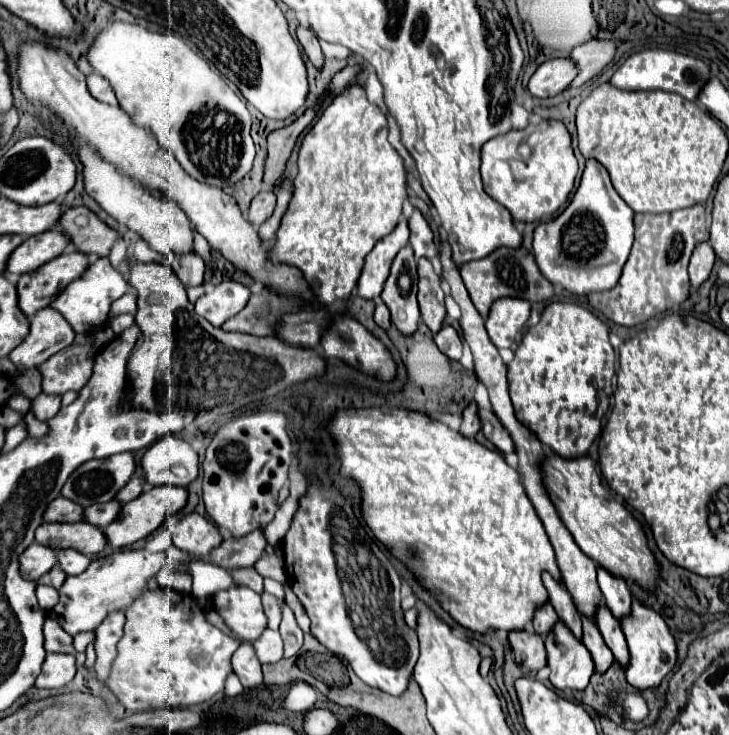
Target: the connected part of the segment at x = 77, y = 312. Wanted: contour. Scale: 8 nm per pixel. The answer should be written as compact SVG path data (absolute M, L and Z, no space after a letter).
M101 257L95 263L91 263L89 269L81 277L77 277L75 281L69 283L63 289L63 293L59 293L57 299L51 303L51 307L69 321L69 325L73 327L75 333L93 333L105 323L111 303L117 301L119 297L123 297L127 291L129 291L129 281L127 281L125 273L115 269L107 257Z

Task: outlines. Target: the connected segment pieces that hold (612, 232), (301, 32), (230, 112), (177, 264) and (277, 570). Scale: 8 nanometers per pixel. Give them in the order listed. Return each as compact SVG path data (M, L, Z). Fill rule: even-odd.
M589 159L579 189L567 209L557 219L535 227L533 255L537 267L553 285L559 283L577 295L611 289L619 281L633 245L633 209L617 195L607 179L607 169L597 159Z
M299 25L299 27L297 27L297 39L299 39L299 43L303 45L303 51L307 53L309 61L311 61L317 69L321 69L321 65L323 65L323 53L321 53L321 47L319 47L319 41L317 41L315 33L311 33L307 27Z
M113 19L91 41L87 59L97 73L109 79L119 105L133 121L149 127L193 179L227 187L249 173L255 145L249 135L251 115L247 105L183 37L155 33L141 25Z
M195 251L175 255L173 261L169 263L169 267L177 273L177 277L181 279L183 285L201 285L201 281L203 281L205 263L203 263L201 255Z
M271 549L269 553L265 553L265 557L257 563L257 573L263 577L273 577L277 581L283 583L283 575L285 575L285 563L275 555L275 551Z

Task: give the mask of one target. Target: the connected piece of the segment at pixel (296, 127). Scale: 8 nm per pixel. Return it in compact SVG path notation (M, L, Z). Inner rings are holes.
M323 97L317 99L315 107L305 109L305 113L301 117L297 117L291 125L285 125L281 129L275 129L269 133L267 137L267 147L269 147L269 155L267 155L267 163L265 163L265 177L263 181L269 183L271 187L277 187L277 179L283 177L285 173L285 163L295 147L295 141L299 137L299 133L313 121L315 113L317 113L317 105L323 101Z

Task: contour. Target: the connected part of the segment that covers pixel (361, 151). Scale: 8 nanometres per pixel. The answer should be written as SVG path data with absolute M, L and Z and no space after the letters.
M351 85L351 87L349 87L347 91L343 91L341 95L333 97L331 105L323 111L321 119L313 125L313 129L311 129L311 131L305 135L305 139L303 139L303 145L301 145L301 151L299 151L299 173L297 173L297 177L295 177L295 181L293 181L293 183L295 183L293 199L291 199L289 209L285 211L285 215L283 215L283 219L281 219L281 225L279 225L279 231L277 231L277 237L275 237L275 245L267 251L267 261L273 263L273 265L287 263L287 265L297 267L297 269L303 273L305 281L309 283L309 289L311 289L311 293L313 293L313 299L311 299L311 301L313 301L313 303L317 301L317 305L321 305L321 307L333 307L337 301L347 301L347 299L349 299L351 291L353 291L355 285L357 285L359 273L361 273L361 269L363 269L363 257L375 247L375 243L377 243L379 239L383 239L385 235L389 235L389 233L395 229L395 225L397 225L397 221L399 221L399 217L401 217L401 205L403 205L403 201L405 201L405 167L403 167L401 155L399 155L399 153L391 147L391 143L387 141L387 133L389 133L389 129L387 129L387 119L385 119L385 115L383 115L373 103L367 101L365 91L363 91L361 85Z

